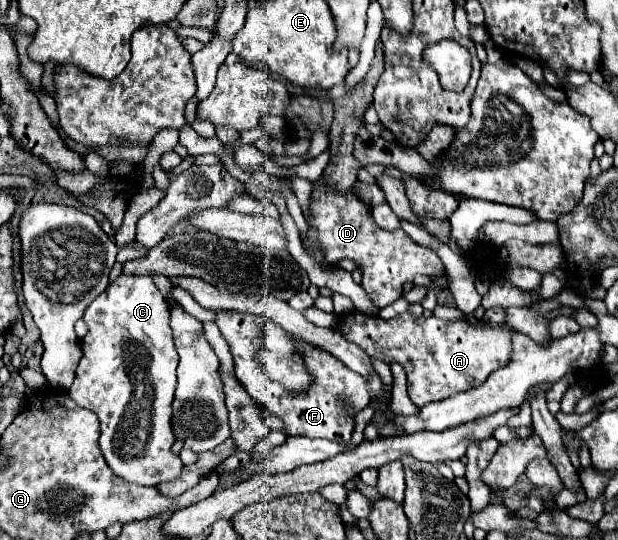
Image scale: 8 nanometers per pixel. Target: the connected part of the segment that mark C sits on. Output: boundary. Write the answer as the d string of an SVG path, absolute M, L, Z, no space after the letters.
M119 275L117 281L103 291L85 311L89 333L81 339L83 357L75 371L75 381L69 389L73 401L93 411L101 421L99 445L107 465L115 475L129 483L153 487L163 481L173 481L181 473L181 459L171 451L175 443L171 425L171 403L177 387L175 369L179 355L173 345L169 327L169 305L155 287L151 277Z

